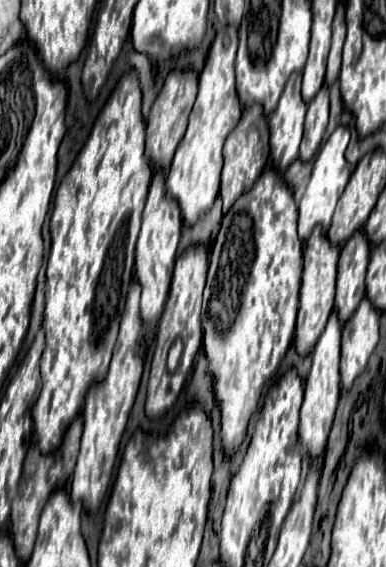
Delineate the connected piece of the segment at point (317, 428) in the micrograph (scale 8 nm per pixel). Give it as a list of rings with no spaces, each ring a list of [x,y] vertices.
[[[332,310],[332,316],[328,318],[328,324],[312,350],[312,368],[306,378],[304,402],[302,402],[302,410],[300,410],[300,444],[304,446],[304,450],[308,450],[310,458],[318,458],[324,454],[326,438],[328,438],[334,410],[336,410],[338,396],[340,396],[340,372],[338,372],[340,330],[342,330],[342,324],[340,324],[336,312]]]

